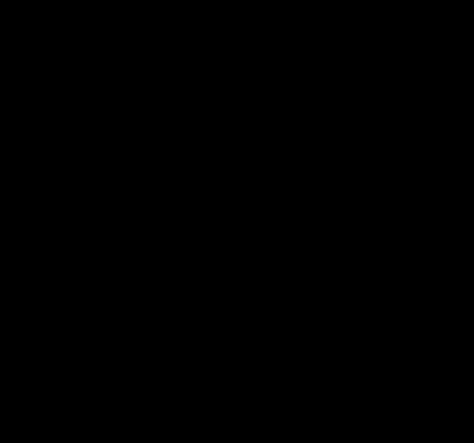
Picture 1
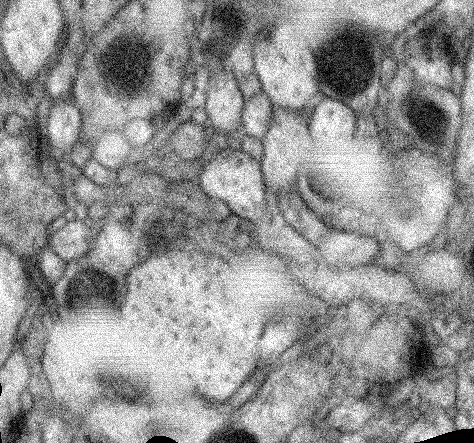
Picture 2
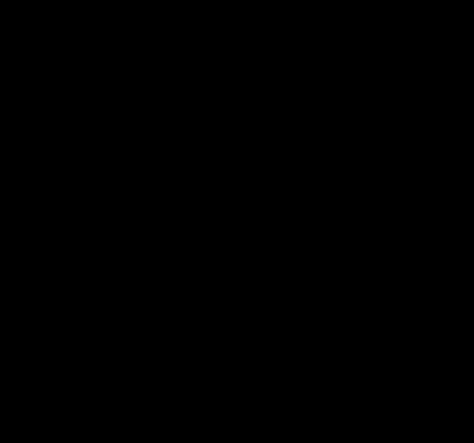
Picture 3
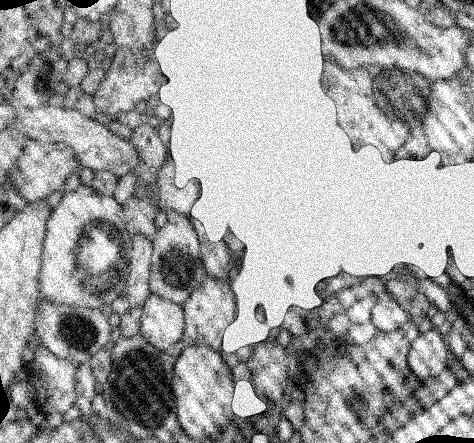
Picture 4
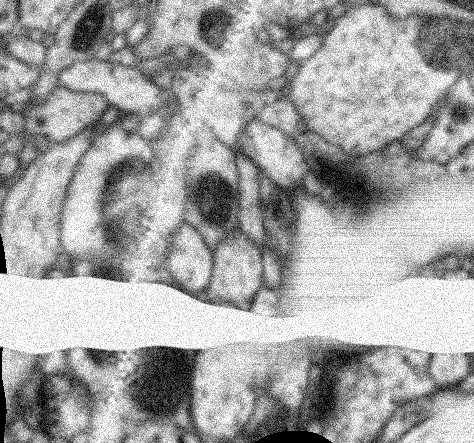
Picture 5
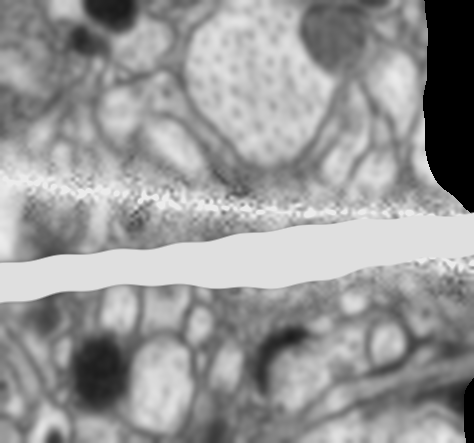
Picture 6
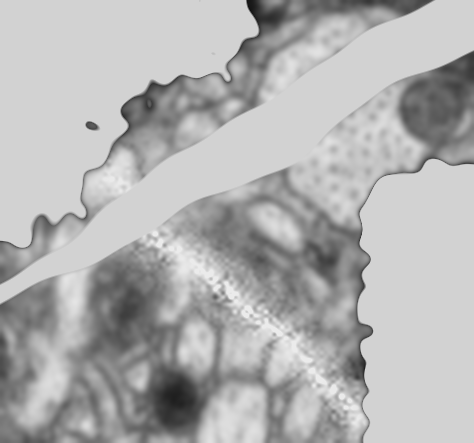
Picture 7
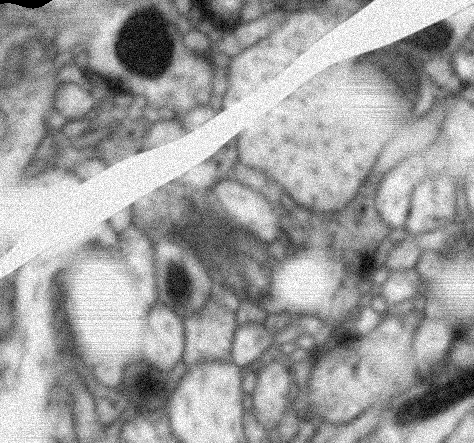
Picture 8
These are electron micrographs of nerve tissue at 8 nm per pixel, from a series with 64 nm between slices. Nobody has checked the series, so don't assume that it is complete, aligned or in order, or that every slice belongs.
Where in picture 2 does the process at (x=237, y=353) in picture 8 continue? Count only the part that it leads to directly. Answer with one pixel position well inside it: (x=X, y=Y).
(x=256, y=114)

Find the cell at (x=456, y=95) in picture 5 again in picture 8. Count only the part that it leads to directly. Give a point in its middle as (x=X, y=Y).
(x=394, y=204)

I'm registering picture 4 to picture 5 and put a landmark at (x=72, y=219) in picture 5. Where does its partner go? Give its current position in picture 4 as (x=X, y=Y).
(x=44, y=277)

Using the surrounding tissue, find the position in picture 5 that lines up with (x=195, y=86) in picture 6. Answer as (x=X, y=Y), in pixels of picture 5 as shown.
(x=305, y=105)

